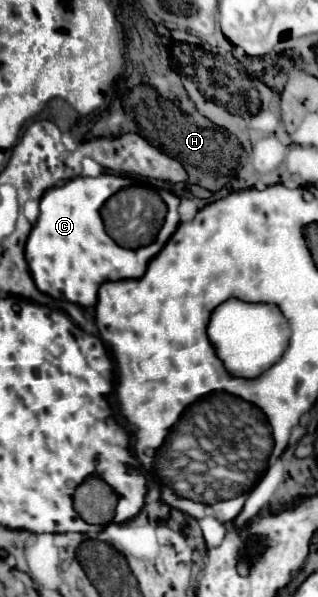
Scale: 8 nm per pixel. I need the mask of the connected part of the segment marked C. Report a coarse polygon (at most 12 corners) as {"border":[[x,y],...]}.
{"border":[[133,181],[51,187],[25,245],[39,291],[81,307],[105,281],[139,279],[180,223],[167,205],[155,243],[119,247],[101,205]]}

